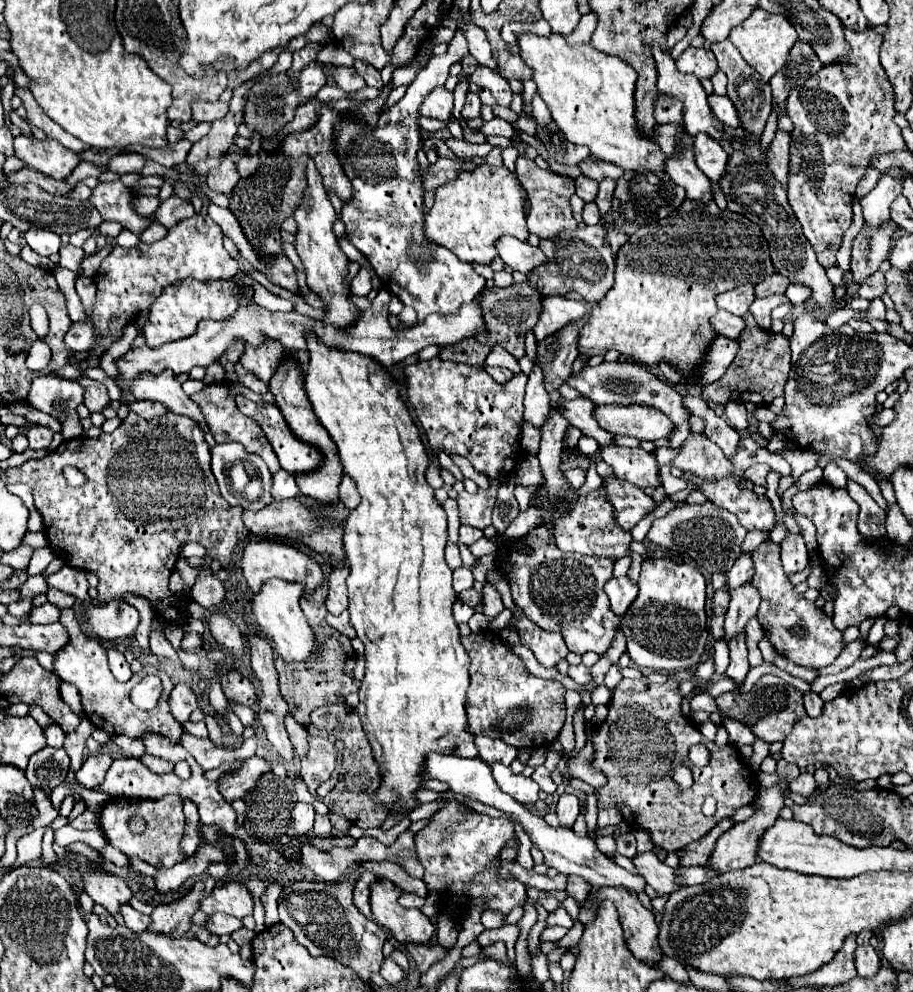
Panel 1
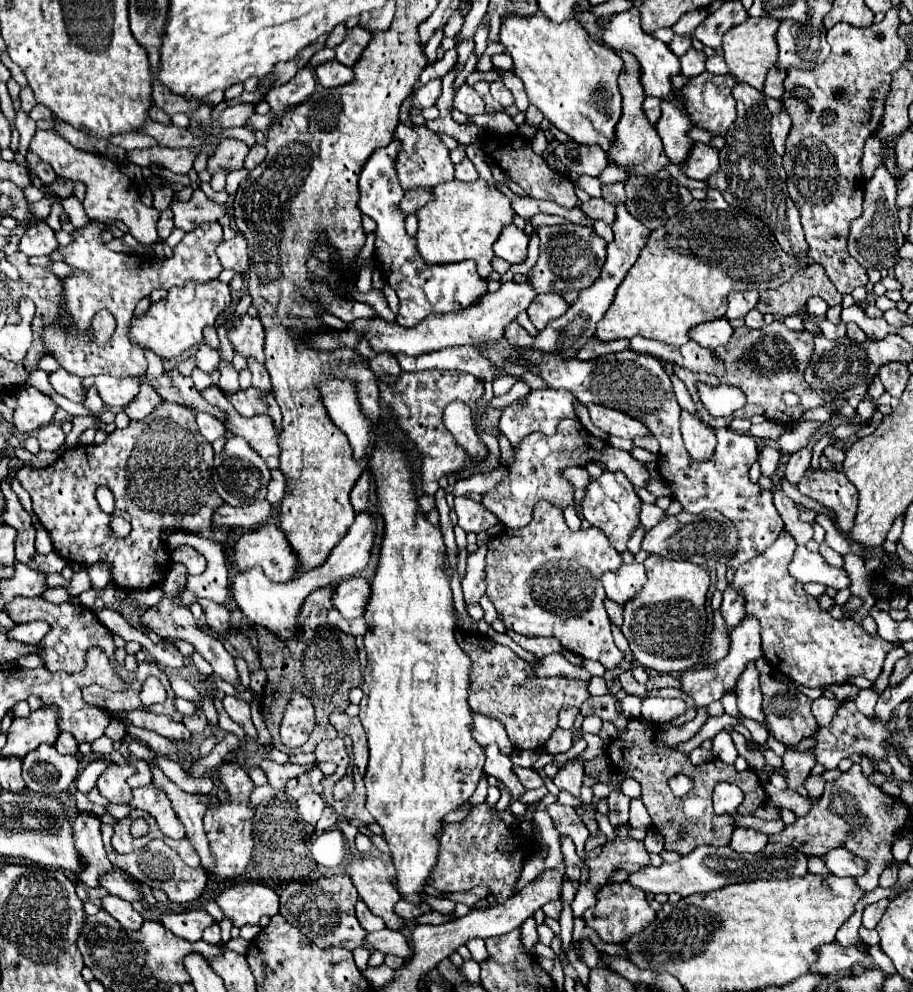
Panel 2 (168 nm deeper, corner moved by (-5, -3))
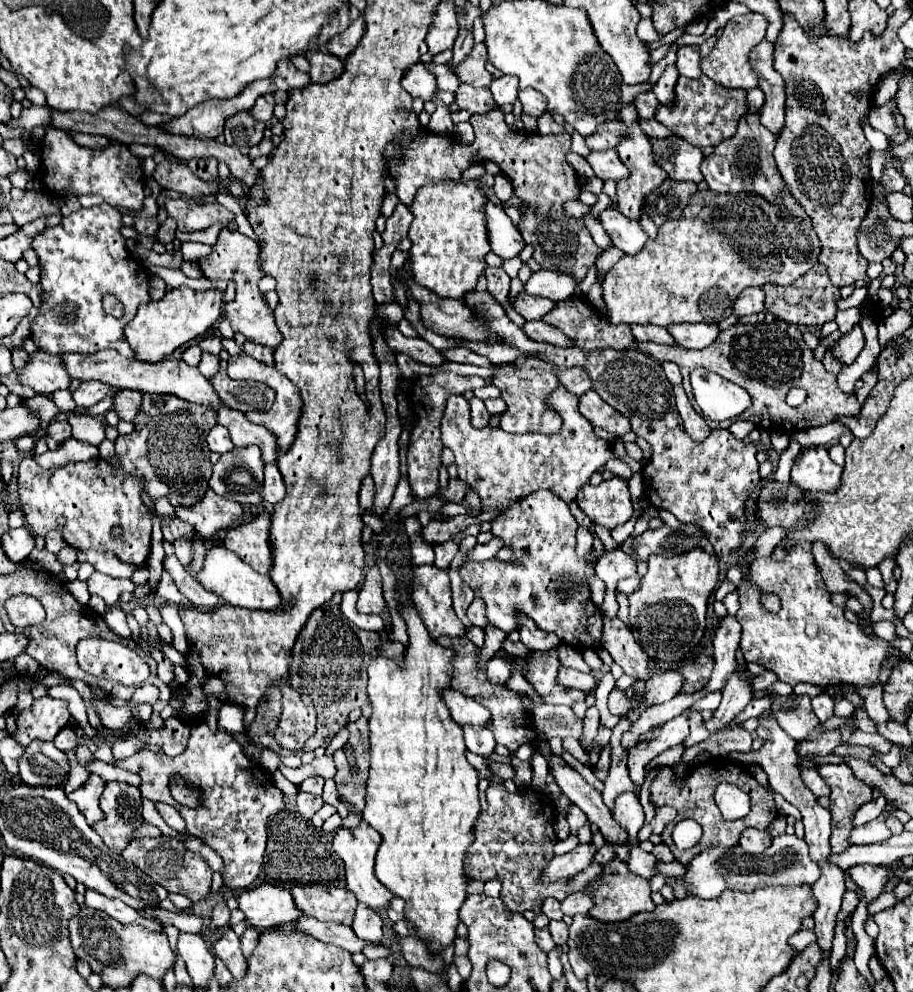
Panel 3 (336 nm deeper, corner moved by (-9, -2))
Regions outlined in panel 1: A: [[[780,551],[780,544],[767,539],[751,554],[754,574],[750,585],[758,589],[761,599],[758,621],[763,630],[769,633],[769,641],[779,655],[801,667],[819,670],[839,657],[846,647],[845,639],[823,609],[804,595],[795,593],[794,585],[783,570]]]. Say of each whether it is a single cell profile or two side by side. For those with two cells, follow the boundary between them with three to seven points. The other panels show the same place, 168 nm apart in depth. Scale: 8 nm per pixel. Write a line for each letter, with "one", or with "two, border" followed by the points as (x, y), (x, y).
A: one

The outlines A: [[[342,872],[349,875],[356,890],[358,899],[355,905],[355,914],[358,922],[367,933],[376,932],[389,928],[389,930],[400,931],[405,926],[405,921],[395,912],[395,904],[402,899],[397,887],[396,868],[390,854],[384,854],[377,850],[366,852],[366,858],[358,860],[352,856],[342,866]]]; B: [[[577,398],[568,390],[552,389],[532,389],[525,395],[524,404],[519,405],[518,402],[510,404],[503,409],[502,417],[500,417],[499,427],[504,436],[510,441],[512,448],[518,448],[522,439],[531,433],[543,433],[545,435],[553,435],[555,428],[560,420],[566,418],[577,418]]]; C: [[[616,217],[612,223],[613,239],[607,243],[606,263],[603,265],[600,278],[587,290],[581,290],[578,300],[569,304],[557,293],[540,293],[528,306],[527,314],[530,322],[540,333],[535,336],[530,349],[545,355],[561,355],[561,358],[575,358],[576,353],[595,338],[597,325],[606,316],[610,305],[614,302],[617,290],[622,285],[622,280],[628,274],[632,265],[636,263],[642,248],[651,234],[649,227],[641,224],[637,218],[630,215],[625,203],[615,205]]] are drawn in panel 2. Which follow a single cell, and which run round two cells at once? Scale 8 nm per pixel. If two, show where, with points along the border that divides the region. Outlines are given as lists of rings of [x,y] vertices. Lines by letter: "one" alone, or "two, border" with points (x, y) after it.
A: two, border (360, 898), (381, 919), (385, 926)
B: one
C: two, border (571, 305), (560, 317), (551, 321), (540, 331)

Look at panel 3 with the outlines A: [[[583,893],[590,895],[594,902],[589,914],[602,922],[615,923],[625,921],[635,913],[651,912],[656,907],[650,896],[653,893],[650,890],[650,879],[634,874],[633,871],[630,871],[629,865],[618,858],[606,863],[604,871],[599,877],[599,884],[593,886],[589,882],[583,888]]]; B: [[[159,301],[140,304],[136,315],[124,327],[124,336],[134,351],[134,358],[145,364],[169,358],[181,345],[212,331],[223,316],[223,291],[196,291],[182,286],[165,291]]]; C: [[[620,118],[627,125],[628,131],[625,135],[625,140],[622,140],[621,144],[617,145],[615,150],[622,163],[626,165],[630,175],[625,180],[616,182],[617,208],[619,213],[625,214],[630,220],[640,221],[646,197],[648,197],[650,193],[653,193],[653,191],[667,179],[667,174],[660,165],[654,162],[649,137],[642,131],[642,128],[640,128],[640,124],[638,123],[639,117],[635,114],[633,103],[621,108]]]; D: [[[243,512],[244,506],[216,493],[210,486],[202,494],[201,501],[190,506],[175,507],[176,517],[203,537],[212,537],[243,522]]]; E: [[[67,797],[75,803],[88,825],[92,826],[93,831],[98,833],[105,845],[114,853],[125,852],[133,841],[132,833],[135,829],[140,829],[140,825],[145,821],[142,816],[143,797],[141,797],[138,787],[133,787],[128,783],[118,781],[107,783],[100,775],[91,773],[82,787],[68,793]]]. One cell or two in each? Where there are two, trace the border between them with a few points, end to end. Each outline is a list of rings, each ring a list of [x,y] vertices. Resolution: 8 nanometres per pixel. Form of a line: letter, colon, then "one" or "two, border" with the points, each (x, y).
A: one
B: one
C: one
D: one
E: two, border (106, 782), (98, 799), (102, 818), (92, 827)

